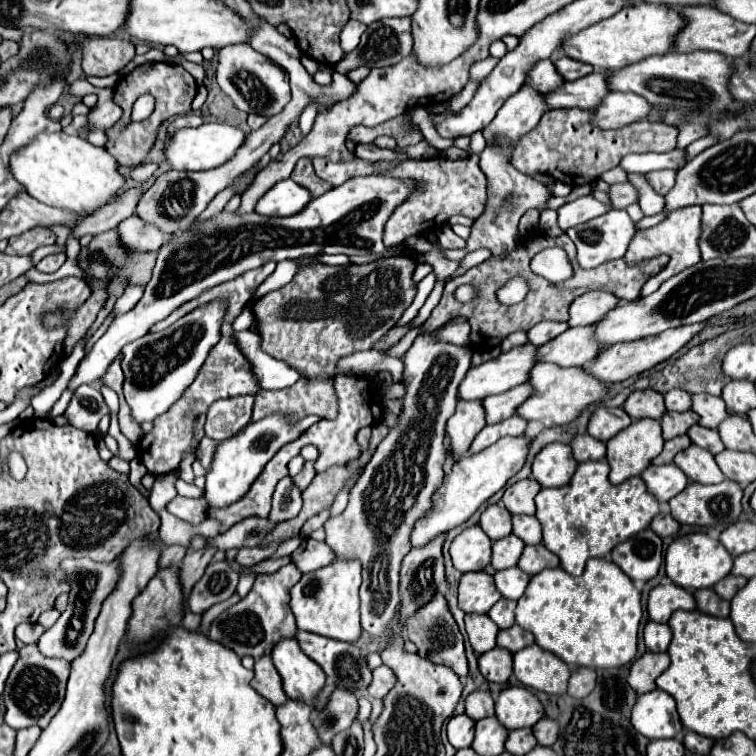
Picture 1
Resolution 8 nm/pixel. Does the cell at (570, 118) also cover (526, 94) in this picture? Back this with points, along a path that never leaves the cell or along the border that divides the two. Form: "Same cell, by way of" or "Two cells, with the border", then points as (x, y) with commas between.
Two cells, with the border (512, 148), (518, 145), (519, 139), (525, 133), (531, 132), (531, 129), (537, 126), (541, 117), (549, 109)

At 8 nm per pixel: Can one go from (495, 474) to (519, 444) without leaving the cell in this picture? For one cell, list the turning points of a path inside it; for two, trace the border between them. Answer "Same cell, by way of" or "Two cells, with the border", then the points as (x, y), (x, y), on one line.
Same cell, by way of (507, 461)

